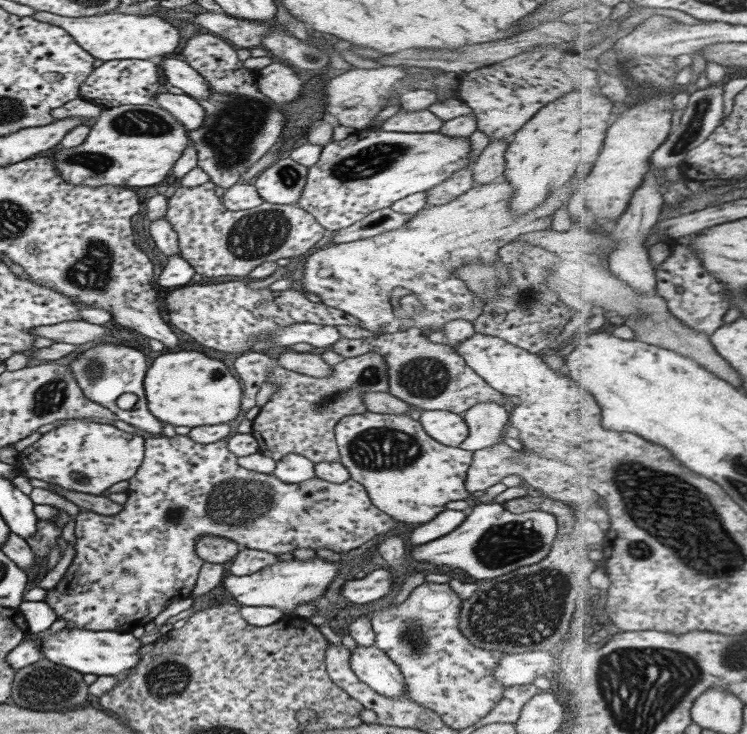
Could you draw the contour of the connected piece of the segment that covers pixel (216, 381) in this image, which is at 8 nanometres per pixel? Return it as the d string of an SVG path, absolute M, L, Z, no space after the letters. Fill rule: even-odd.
M198 351L163 353L148 368L144 378L149 411L163 423L174 426L214 426L236 420L240 414L242 386L226 363Z

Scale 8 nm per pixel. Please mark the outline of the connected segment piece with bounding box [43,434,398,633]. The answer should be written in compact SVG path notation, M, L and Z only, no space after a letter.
M175 434L174 437L152 437L145 440L144 458L139 471L136 475L128 479L130 486L127 489L128 498L123 504L122 511L110 515L102 516L92 511L84 511L76 515L74 522L76 546L74 558L62 576L59 583L53 588L48 589L44 602L48 602L48 606L56 612L56 616L60 620L66 620L67 628L82 628L82 630L92 631L116 631L120 633L132 633L133 629L138 626L145 626L148 622L153 621L162 610L166 610L172 602L184 600L188 598L196 584L200 569L205 563L198 555L196 543L200 539L200 535L216 535L232 539L238 543L241 548L252 548L255 551L264 551L274 555L286 554L286 552L294 552L296 548L311 548L317 550L318 548L328 548L334 552L349 552L366 544L368 540L372 540L375 536L382 535L388 530L396 530L396 523L398 523L392 516L388 516L379 508L376 508L370 500L366 489L355 480L351 478L342 482L342 484L334 484L318 477L310 478L305 483L300 484L286 484L273 474L259 474L252 470L245 470L239 466L236 460L238 456L232 454L227 447L226 438L218 440L217 443L212 444L198 444L194 442L190 436L180 436Z

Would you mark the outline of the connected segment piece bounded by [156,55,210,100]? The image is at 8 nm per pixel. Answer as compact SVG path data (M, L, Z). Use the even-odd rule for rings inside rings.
M169 56L157 59L158 68L167 86L176 86L193 99L206 100L210 96L210 85L206 77L200 75L187 62Z

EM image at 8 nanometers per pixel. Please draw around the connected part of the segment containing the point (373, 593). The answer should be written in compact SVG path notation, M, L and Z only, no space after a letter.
M388 568L370 569L368 574L361 579L352 576L347 578L342 588L340 588L340 597L344 596L354 604L368 604L369 602L374 602L374 600L380 600L380 598L388 596L392 592L392 586L394 586L394 578L392 578L392 574L388 571Z

